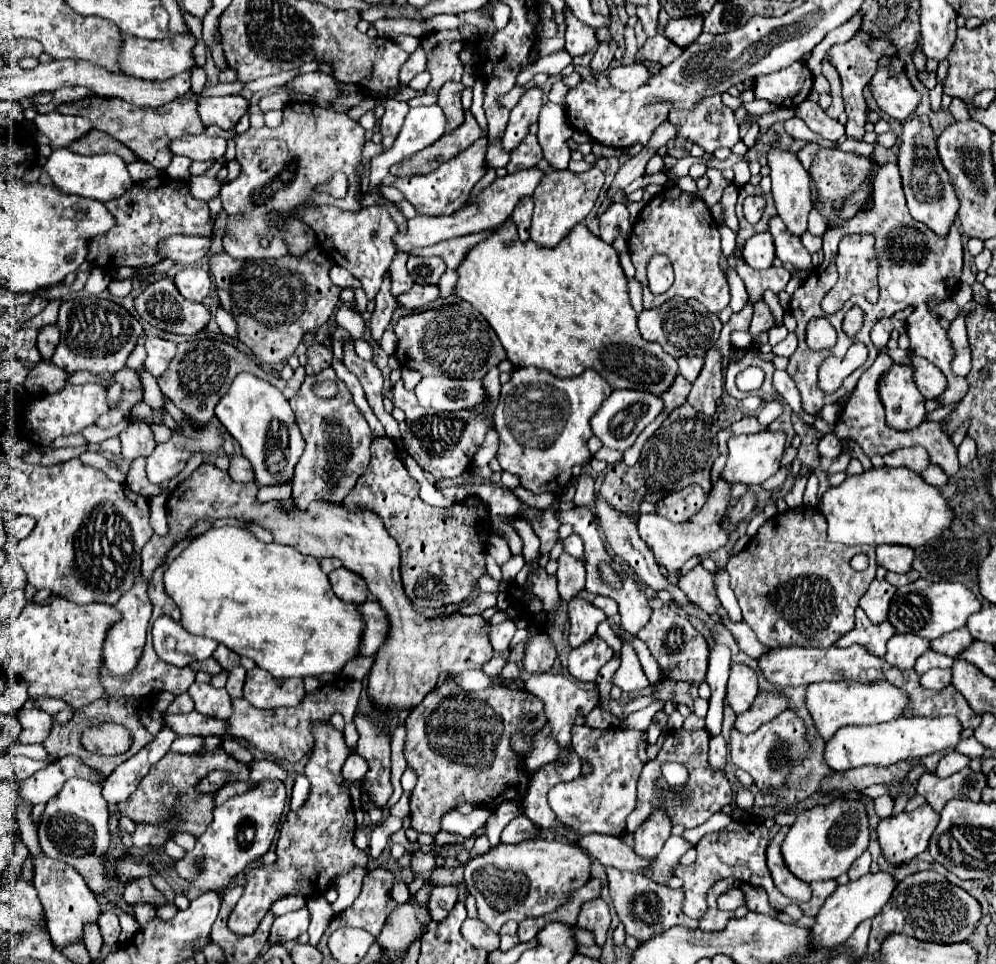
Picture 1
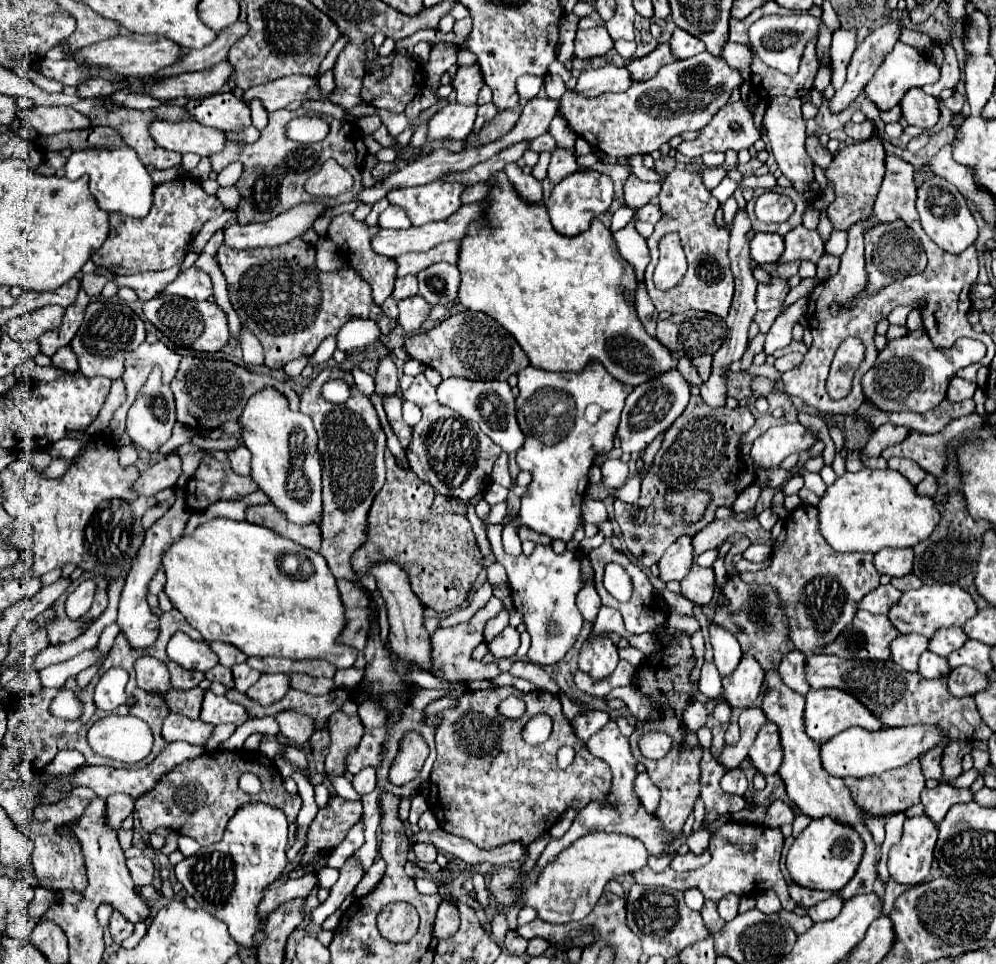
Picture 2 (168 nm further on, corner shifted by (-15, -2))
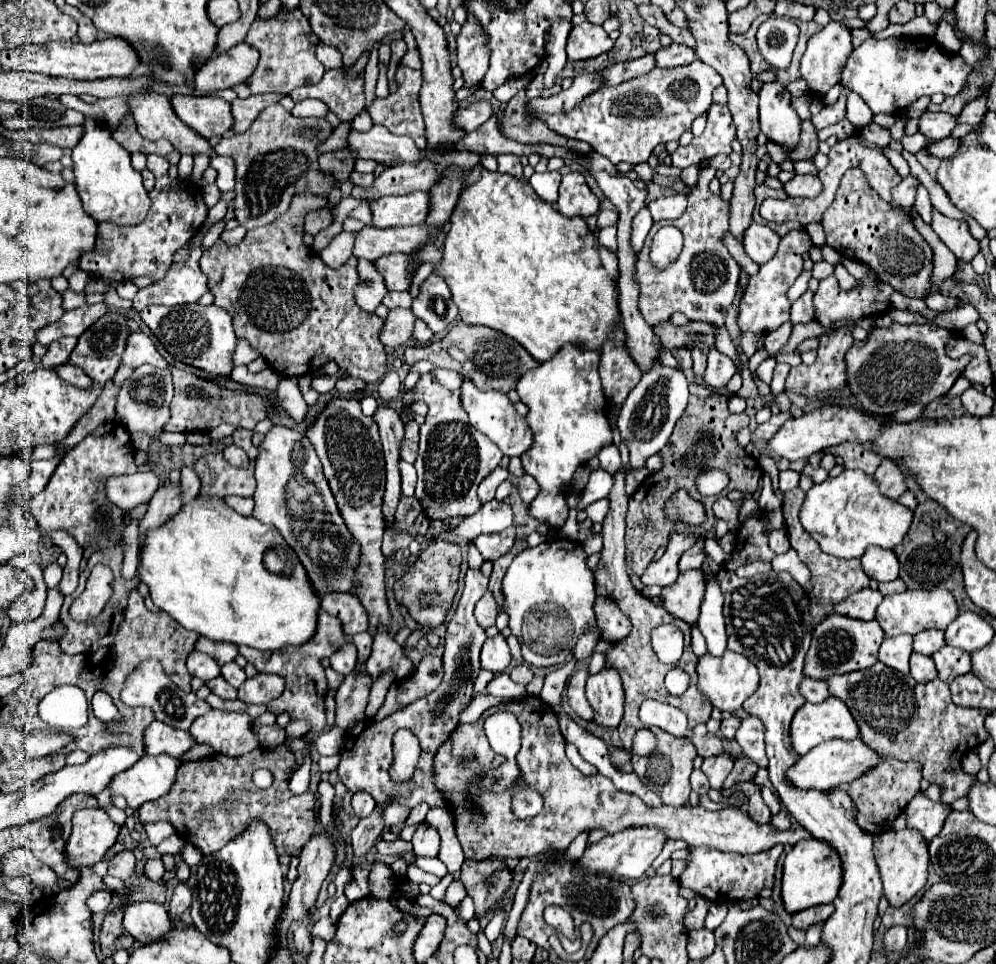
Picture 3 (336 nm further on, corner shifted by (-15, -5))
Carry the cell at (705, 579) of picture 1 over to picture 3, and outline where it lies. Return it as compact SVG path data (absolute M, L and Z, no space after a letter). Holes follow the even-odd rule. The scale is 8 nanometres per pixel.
M686 570L684 574L678 576L678 580L670 586L666 586L660 594L664 608L682 618L688 624L694 624L700 616L700 604L704 600L704 586L706 586L706 576L704 570Z

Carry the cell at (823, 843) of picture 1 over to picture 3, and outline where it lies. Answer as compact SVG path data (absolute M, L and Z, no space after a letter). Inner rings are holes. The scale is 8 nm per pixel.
M808 838L794 844L794 848L786 854L784 860L784 876L782 876L782 900L788 912L800 912L816 904L828 904L836 898L842 886L842 860L840 854L824 840Z

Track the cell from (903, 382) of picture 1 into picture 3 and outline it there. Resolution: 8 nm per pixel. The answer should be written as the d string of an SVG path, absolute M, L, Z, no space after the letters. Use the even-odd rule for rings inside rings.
M892 324L890 328L874 328L866 342L854 342L848 350L848 386L862 408L870 414L888 416L912 404L930 404L948 394L956 378L970 364L970 354L952 360L944 352L948 330L936 324Z

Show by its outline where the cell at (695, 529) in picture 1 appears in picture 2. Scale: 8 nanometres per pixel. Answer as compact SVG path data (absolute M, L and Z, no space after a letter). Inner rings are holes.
M684 535L676 543L672 543L664 551L664 555L660 557L660 561L658 561L660 579L664 583L684 579L684 575L688 575L688 571L692 567L692 561L694 561L694 555L692 555L692 537Z

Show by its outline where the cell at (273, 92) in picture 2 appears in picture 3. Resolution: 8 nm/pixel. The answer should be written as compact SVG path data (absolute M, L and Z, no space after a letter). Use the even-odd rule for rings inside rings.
M256 94L250 98L236 98L232 102L232 116L236 120L234 130L246 132L264 108L278 104L282 98L284 98L284 94Z

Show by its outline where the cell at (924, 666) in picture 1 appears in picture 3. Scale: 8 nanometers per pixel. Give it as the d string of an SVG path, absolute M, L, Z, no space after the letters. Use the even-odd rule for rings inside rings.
M912 654L910 658L910 676L916 680L916 682L930 682L934 678L938 678L938 670L932 662L930 656L924 656L924 654Z

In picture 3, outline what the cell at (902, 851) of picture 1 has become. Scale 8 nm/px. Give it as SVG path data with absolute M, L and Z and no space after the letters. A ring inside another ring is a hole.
M904 828L900 832L896 830L886 830L880 834L874 834L874 854L876 862L880 866L880 876L882 876L882 892L888 898L890 906L898 908L904 902L908 902L918 890L926 886L928 880L928 842L924 836L914 830L914 828Z

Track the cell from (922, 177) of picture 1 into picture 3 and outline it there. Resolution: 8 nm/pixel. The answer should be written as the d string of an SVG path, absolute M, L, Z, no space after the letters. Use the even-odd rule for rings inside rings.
M936 208L932 210L932 230L938 234L938 238L950 248L950 252L954 252L954 256L962 262L970 262L978 250L980 244L978 240L970 234L968 222L966 220L954 220L944 216L942 212L938 212Z

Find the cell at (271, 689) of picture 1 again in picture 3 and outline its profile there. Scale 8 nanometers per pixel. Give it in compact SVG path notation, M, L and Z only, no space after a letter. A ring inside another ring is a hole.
M258 674L248 678L238 690L238 698L246 704L268 704L284 692L284 678L278 674Z

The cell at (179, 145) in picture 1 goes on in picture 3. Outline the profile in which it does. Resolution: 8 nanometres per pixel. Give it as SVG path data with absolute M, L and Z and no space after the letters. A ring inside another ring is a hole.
M144 92L144 94L132 94L128 96L128 102L132 106L132 116L136 120L136 128L138 132L148 138L148 140L160 140L160 138L166 138L180 154L190 154L190 156L198 156L198 154L204 154L204 156L214 156L214 148L210 146L210 142L206 138L202 138L198 132L194 132L192 128L188 128L174 112L170 100L164 96L164 94L158 94L158 92Z

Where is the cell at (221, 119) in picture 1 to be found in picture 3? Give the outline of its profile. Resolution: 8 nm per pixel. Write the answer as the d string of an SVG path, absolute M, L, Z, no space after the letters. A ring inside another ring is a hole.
M176 94L170 102L182 122L204 138L222 138L228 130L234 128L230 104L220 96Z

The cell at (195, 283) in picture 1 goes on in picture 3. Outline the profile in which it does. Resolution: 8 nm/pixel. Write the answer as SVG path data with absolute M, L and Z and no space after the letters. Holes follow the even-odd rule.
M196 234L190 238L190 244L194 246L188 262L184 264L172 264L172 270L162 278L160 282L154 282L146 288L140 288L134 296L134 310L144 310L144 306L150 304L164 304L164 306L176 306L176 304L188 304L198 302L204 292L208 292L208 276L200 270L200 254L202 254L202 236Z

